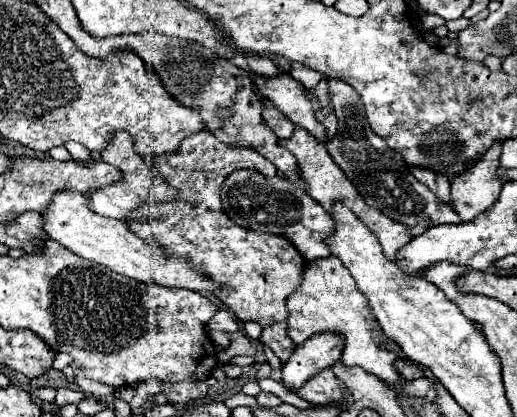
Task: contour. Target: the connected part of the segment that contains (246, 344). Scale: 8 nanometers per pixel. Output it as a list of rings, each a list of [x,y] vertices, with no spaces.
[[[234,331],[234,333],[228,333],[228,335],[230,335],[230,345],[226,347],[224,355],[218,355],[218,361],[222,365],[226,365],[234,355],[254,355],[256,353],[252,341],[242,331]]]

